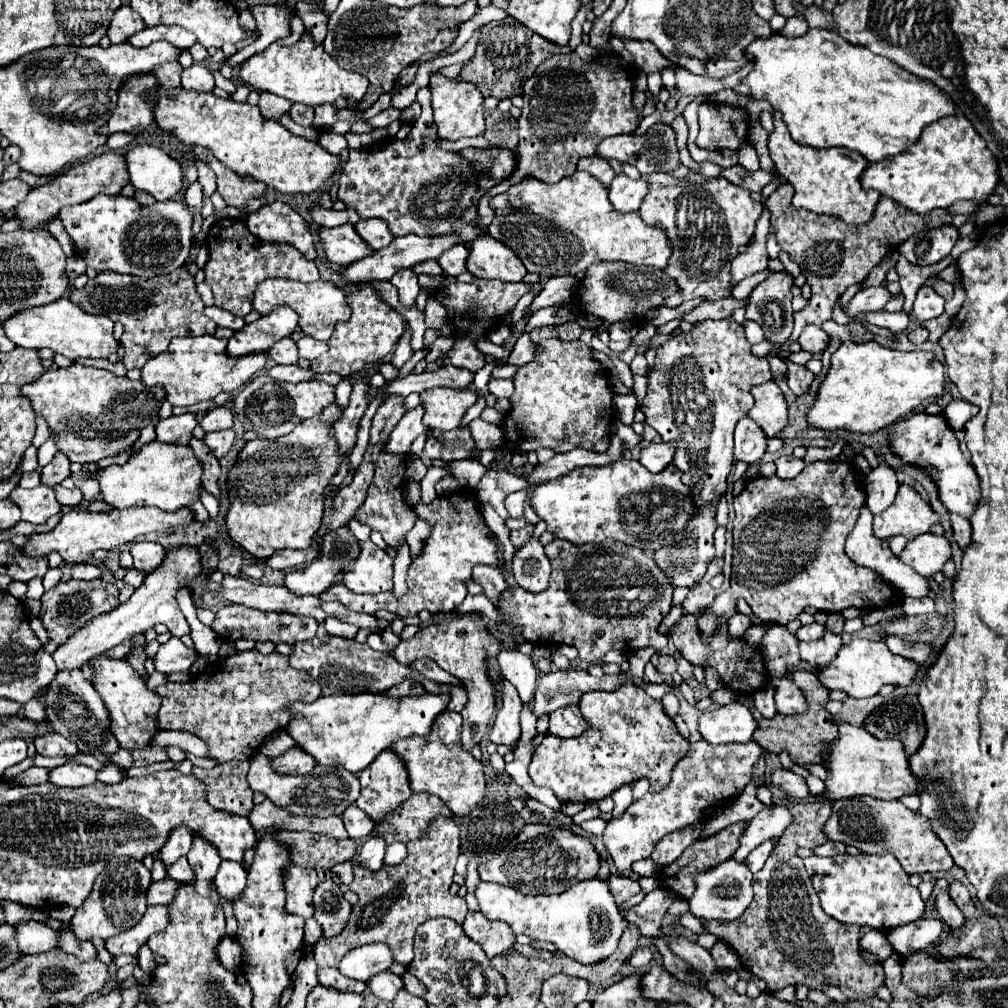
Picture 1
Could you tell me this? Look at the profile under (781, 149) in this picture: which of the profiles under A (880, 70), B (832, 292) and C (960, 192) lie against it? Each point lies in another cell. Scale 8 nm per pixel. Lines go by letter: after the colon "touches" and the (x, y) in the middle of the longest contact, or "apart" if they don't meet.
A: touches (815, 146)
B: touches (827, 214)
C: touches (862, 185)

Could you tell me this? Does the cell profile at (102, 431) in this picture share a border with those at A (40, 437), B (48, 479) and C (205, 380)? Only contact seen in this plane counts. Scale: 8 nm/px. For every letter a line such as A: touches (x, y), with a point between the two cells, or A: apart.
A: touches (46, 423)
B: touches (65, 455)
C: touches (153, 386)

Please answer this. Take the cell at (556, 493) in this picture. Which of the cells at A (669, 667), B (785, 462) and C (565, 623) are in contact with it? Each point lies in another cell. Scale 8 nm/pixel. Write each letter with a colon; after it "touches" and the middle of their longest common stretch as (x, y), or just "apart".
A: apart
B: apart
C: touches (602, 541)

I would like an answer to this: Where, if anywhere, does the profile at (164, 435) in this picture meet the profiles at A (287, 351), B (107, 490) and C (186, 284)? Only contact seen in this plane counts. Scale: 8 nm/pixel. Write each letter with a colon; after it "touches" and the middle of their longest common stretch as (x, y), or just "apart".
A: apart
B: touches (171, 443)
C: apart

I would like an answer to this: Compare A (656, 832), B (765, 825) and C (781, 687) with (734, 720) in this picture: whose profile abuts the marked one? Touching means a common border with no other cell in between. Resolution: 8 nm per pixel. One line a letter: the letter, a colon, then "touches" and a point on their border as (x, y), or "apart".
A: touches (724, 743)
B: apart
C: apart

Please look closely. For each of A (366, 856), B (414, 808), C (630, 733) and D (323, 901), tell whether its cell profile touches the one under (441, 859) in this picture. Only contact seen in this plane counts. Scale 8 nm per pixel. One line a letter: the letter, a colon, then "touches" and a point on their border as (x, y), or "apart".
A: touches (368, 869)
B: touches (427, 826)
C: apart
D: touches (344, 927)

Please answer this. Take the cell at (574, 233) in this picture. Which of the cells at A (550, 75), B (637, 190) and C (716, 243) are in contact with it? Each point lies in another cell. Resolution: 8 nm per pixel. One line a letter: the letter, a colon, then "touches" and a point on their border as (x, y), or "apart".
A: touches (520, 181)
B: touches (614, 207)
C: touches (663, 233)

